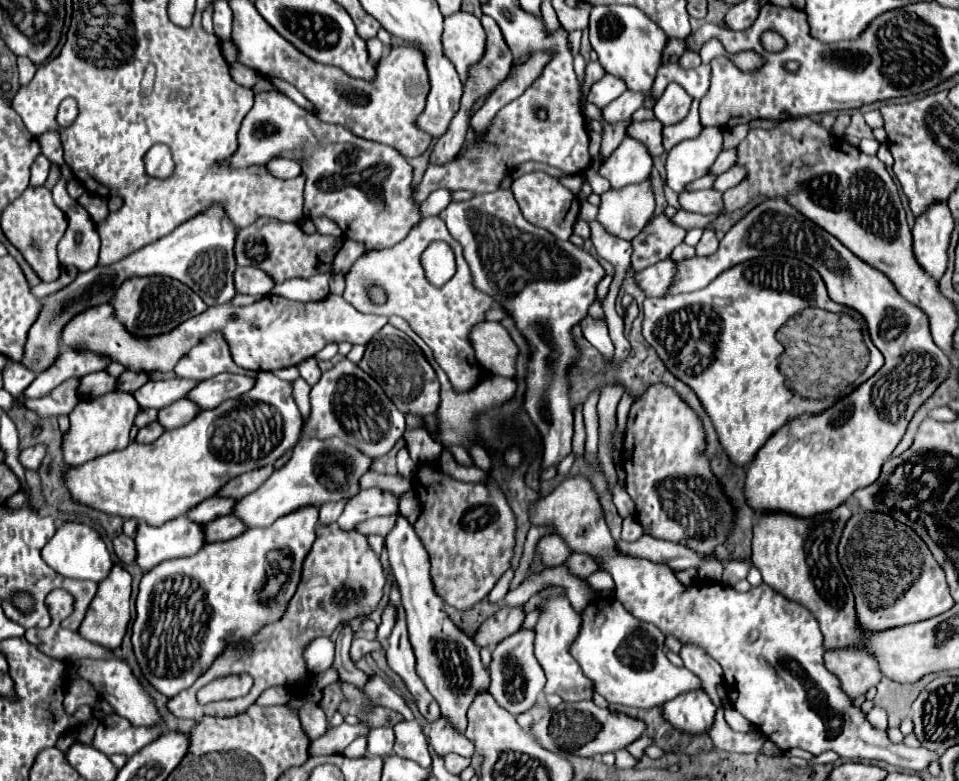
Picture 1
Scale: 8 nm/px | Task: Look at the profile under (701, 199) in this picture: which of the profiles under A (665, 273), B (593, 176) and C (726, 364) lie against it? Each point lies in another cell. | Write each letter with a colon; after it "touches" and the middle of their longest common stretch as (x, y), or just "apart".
A: apart
B: apart
C: apart

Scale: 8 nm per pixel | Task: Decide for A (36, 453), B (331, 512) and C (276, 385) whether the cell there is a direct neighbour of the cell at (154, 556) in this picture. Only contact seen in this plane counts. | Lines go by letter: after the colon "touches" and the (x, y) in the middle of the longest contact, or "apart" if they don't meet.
A: apart
B: apart
C: touches (163, 523)

